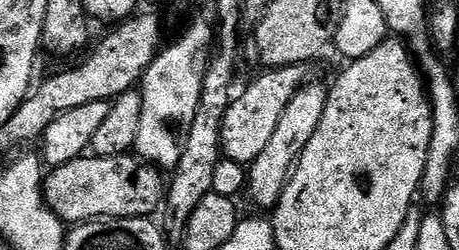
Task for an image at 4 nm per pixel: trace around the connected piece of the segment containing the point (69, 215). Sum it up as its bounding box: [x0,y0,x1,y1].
[43,154,165,226]

